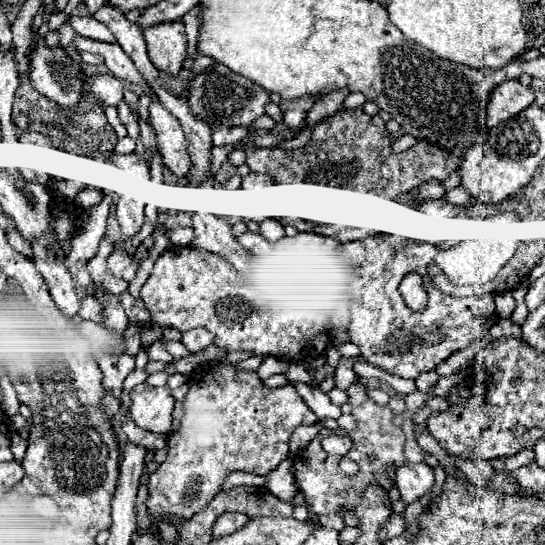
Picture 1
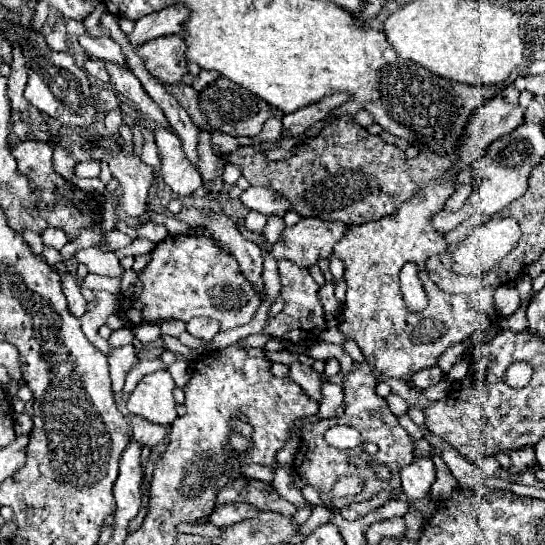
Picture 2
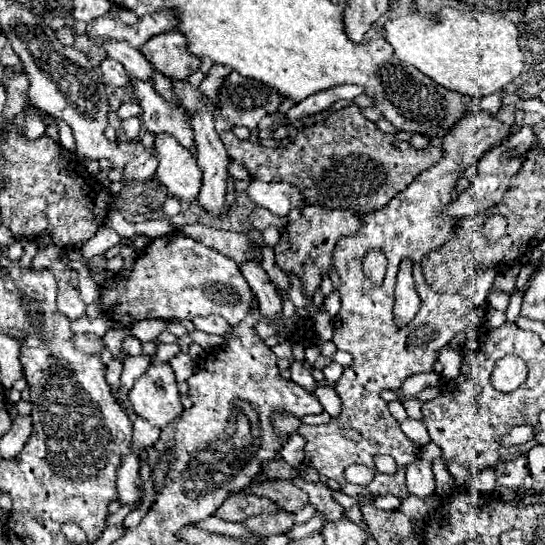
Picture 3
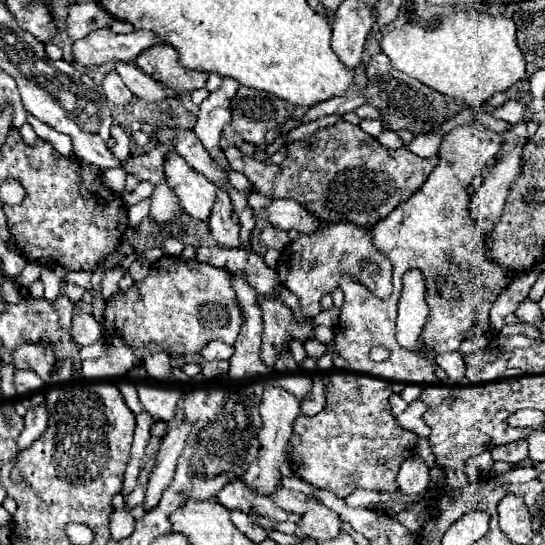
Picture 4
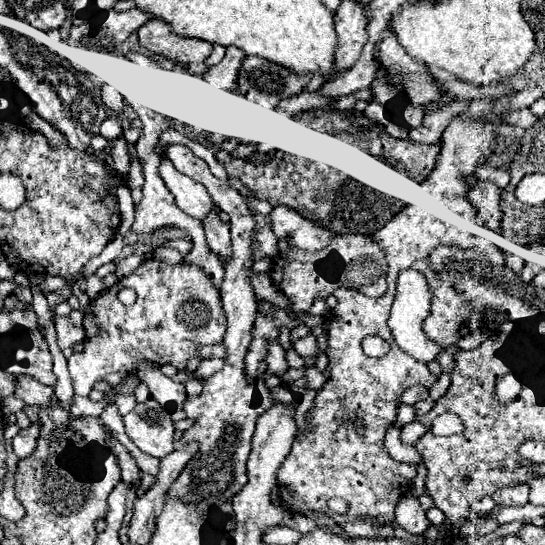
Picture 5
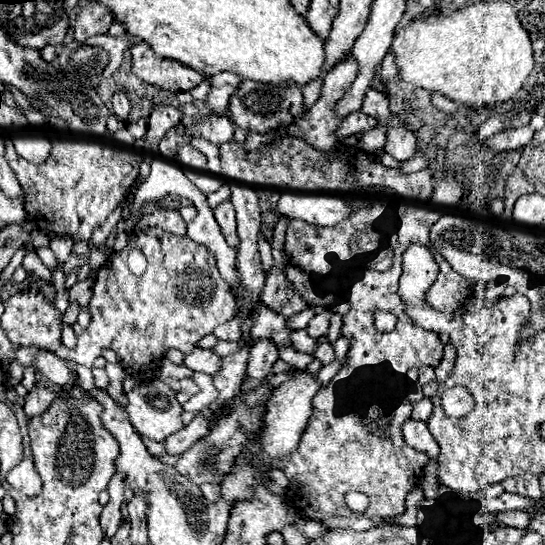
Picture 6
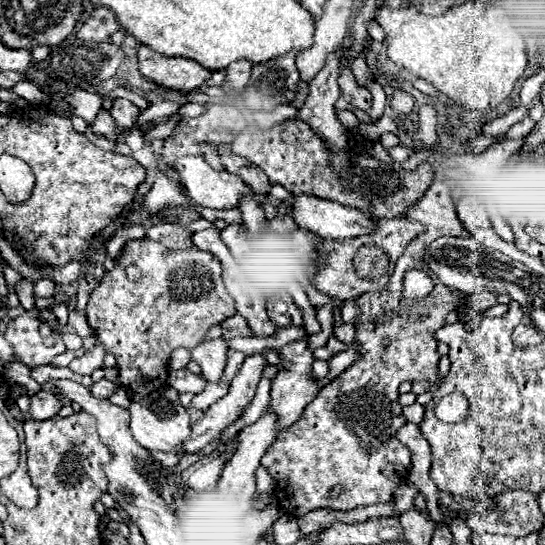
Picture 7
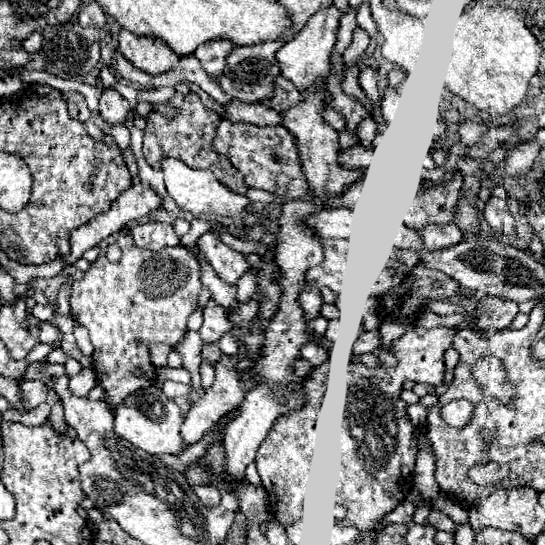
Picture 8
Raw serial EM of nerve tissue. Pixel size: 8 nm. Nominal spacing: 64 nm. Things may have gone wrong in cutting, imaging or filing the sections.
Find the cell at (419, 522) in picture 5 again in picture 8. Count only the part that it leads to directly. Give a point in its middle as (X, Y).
(420, 540)

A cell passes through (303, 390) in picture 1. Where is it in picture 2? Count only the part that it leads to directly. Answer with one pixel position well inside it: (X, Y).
(302, 374)

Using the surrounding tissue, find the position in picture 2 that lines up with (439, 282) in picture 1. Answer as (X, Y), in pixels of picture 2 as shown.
(440, 274)

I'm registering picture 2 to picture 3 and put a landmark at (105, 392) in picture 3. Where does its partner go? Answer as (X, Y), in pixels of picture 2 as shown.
(107, 401)

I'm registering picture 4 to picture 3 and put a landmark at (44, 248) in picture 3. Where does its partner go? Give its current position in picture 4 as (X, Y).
(58, 263)

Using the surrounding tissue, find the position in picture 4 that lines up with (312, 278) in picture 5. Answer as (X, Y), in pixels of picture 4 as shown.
(320, 275)

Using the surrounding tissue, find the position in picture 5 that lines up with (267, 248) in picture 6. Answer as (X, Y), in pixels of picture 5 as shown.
(261, 274)

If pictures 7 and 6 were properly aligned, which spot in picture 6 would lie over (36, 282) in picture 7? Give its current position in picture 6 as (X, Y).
(46, 256)

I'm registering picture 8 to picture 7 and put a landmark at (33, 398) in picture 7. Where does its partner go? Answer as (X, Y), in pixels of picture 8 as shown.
(12, 393)

